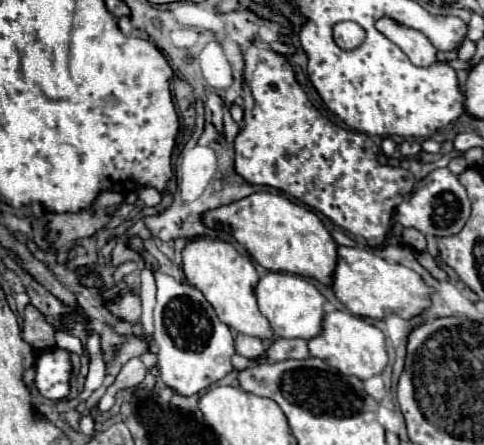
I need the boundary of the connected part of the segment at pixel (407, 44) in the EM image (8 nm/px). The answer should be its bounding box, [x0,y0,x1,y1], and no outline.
[375,17,437,67]

